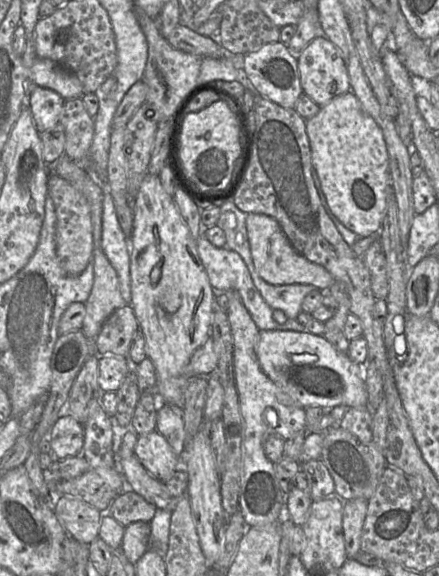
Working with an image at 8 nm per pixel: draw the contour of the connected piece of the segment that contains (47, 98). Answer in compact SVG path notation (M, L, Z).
M35 86L27 95L34 124L39 133L45 132L58 123L64 107L65 99L54 90Z

